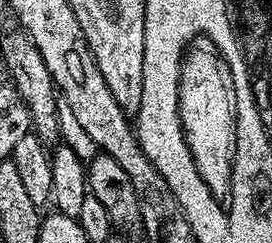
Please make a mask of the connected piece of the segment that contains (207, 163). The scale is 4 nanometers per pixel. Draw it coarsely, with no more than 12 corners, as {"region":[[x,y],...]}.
{"region":[[212,46],[180,59],[176,102],[198,176],[228,182],[230,89]]}

